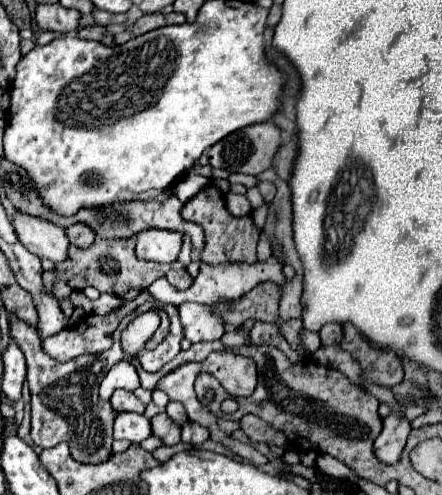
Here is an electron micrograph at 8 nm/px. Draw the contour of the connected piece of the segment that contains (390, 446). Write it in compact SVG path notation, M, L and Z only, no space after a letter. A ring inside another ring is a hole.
M391 411L383 421L383 431L375 441L375 455L387 463L393 465L399 461L399 455L405 447L407 435L411 431L411 421L403 417L397 411Z

